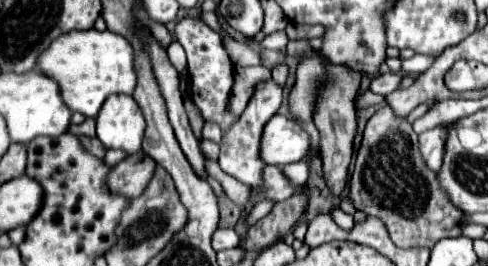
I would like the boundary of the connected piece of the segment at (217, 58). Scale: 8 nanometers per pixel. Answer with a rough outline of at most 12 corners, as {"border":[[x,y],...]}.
{"border":[[186,17],[176,39],[188,55],[192,101],[226,131],[234,65],[222,37]]}

